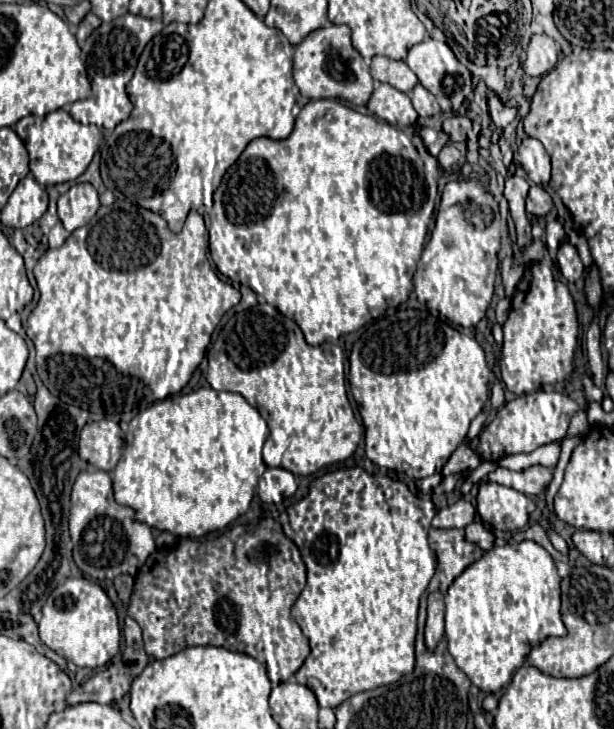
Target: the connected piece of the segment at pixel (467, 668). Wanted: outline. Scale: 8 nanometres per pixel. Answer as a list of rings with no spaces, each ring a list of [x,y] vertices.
[[[522,541],[522,543],[514,543],[514,545],[502,545],[502,547],[494,547],[490,551],[484,553],[482,559],[474,561],[460,577],[454,579],[454,583],[448,587],[446,591],[446,597],[444,597],[444,607],[446,607],[446,641],[448,641],[448,651],[450,655],[454,657],[458,669],[462,669],[468,679],[484,693],[500,693],[508,683],[510,683],[510,675],[524,665],[524,661],[528,659],[528,653],[540,645],[540,641],[548,639],[548,637],[564,637],[568,631],[560,619],[560,577],[558,577],[558,571],[556,571],[556,565],[550,557],[550,553],[540,547],[538,543],[534,541]]]

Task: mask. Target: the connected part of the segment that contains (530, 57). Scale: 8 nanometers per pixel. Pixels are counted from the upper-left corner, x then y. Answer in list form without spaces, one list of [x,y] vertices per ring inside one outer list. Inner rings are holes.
[[[534,35],[524,61],[524,73],[530,77],[542,77],[554,69],[558,61],[558,49],[548,35]]]

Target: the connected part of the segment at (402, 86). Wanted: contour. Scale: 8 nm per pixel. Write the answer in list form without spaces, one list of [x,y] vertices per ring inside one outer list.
[[[384,55],[372,57],[370,73],[376,81],[388,83],[388,85],[392,85],[404,93],[412,91],[412,87],[418,83],[416,73],[404,61],[394,61],[394,59],[384,57]]]

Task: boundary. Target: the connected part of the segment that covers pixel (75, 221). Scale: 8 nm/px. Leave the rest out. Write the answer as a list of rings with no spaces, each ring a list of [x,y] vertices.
[[[78,183],[72,185],[70,191],[60,199],[58,217],[68,233],[72,233],[78,227],[88,225],[88,221],[96,215],[100,207],[98,193],[90,183]]]

